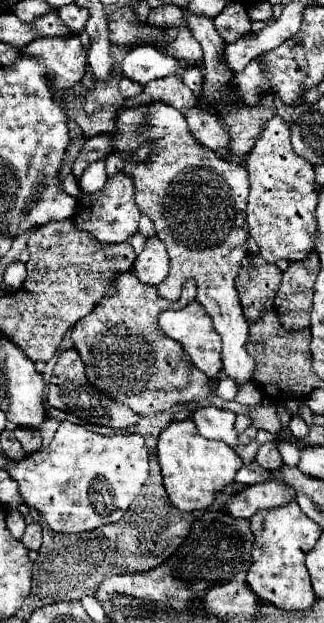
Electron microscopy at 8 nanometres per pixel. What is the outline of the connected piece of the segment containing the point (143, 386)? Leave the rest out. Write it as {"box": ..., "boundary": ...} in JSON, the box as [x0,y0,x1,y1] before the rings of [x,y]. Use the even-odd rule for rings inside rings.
{"box":[71,272,215,416],"boundary":[[[121,272],[115,280],[117,292],[99,302],[95,310],[73,326],[71,340],[85,364],[87,380],[117,404],[129,406],[139,416],[157,416],[177,404],[193,404],[215,394],[215,382],[203,372],[195,380],[195,390],[183,390],[191,382],[191,362],[177,340],[171,340],[159,328],[159,312],[173,304],[163,300],[155,286],[147,286],[135,274]]]}

